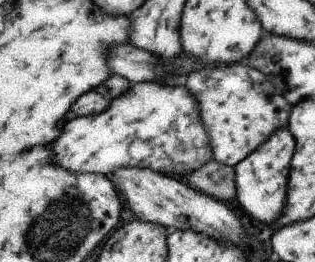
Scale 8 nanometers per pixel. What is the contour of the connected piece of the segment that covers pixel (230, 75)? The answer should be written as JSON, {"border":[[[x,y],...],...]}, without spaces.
{"border":[[[238,62],[232,66],[198,68],[182,82],[190,94],[198,100],[198,110],[202,114],[202,124],[210,136],[214,160],[226,166],[236,166],[246,160],[254,150],[258,150],[272,134],[288,128],[290,102],[274,88],[272,80],[260,70],[252,68],[248,62]]]}

